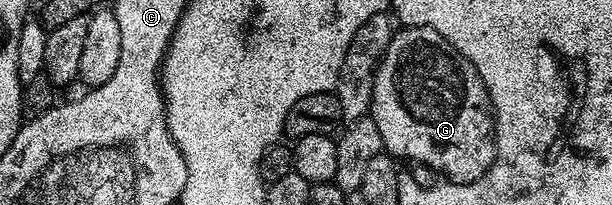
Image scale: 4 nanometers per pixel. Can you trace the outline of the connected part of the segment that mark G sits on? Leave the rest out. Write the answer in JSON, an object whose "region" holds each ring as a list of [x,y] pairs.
{"region":[[[401,26],[393,34],[386,53],[380,58],[380,64],[374,77],[374,93],[372,94],[372,110],[370,117],[378,125],[378,133],[382,133],[384,151],[397,160],[413,159],[416,163],[425,163],[432,171],[441,171],[445,180],[453,183],[473,183],[484,176],[492,167],[496,159],[496,117],[492,110],[492,102],[488,96],[486,85],[482,77],[476,71],[476,67],[470,60],[459,55],[456,50],[438,33],[430,27],[405,27]]]}

